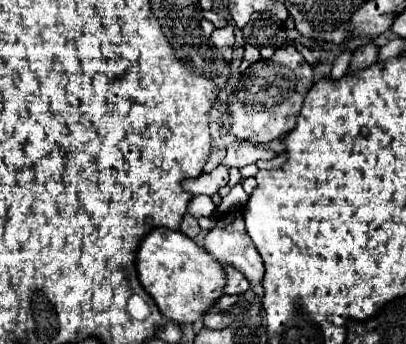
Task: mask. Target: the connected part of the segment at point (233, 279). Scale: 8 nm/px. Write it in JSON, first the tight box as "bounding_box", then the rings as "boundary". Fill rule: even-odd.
{"bounding_box":[223,265,249,295],"boundary":[[[225,265],[225,275],[227,275],[227,283],[223,287],[225,295],[239,295],[239,293],[247,293],[249,291],[249,281],[231,265]]]}

